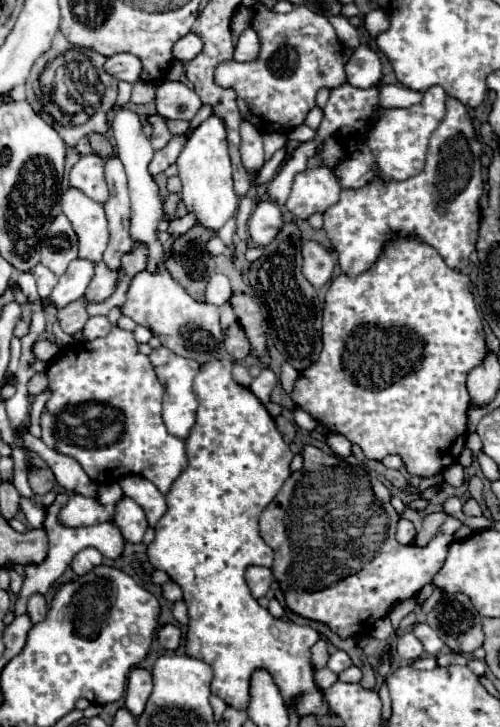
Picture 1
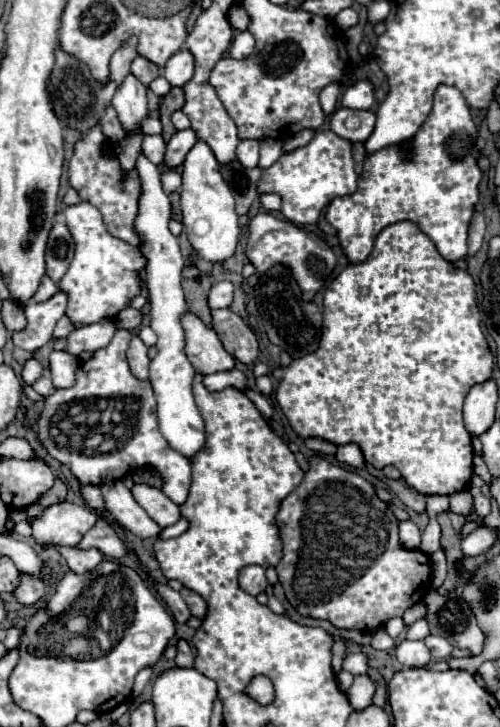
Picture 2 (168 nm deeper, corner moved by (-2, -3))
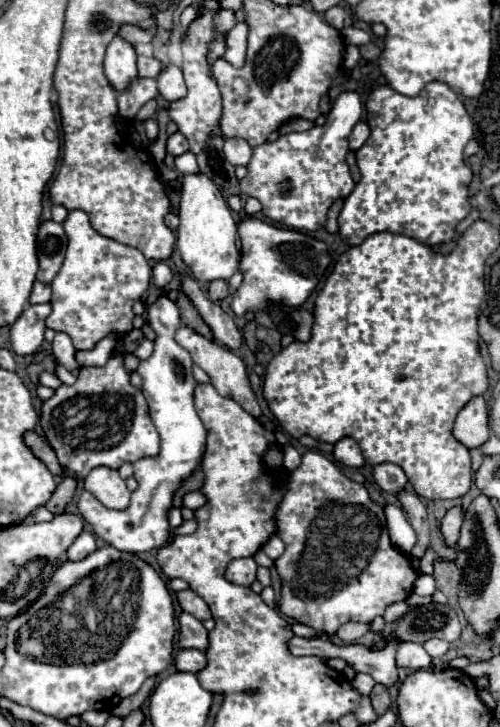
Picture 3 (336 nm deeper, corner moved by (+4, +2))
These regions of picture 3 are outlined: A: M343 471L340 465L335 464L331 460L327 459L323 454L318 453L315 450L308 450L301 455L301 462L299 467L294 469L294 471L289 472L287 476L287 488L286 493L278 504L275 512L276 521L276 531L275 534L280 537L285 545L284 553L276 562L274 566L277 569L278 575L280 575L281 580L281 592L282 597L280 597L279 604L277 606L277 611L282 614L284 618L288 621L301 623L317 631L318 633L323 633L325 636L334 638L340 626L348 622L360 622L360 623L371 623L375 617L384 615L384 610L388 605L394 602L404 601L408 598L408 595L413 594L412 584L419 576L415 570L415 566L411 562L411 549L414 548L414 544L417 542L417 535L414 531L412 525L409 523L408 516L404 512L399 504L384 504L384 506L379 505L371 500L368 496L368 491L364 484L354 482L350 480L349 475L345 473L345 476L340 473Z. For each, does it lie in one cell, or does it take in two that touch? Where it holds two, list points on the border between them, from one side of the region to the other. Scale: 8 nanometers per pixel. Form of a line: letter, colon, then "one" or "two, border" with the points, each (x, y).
A: two, border (383, 506), (382, 509), (390, 542), (409, 557)

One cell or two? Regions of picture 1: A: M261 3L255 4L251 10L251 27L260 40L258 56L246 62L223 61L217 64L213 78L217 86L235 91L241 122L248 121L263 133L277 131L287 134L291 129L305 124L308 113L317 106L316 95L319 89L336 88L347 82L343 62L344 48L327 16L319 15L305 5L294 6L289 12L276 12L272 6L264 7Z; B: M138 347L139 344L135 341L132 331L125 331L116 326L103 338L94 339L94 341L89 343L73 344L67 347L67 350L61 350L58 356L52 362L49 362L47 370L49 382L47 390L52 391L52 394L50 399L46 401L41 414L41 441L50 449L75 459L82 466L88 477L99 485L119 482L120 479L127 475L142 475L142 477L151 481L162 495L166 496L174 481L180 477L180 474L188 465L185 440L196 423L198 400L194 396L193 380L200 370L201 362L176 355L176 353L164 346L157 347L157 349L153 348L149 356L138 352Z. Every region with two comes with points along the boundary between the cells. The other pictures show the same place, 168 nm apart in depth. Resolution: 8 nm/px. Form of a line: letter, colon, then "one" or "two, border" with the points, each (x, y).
A: one
B: two, border (149, 356), (155, 376), (163, 386), (160, 412), (163, 425), (171, 434), (184, 440)

